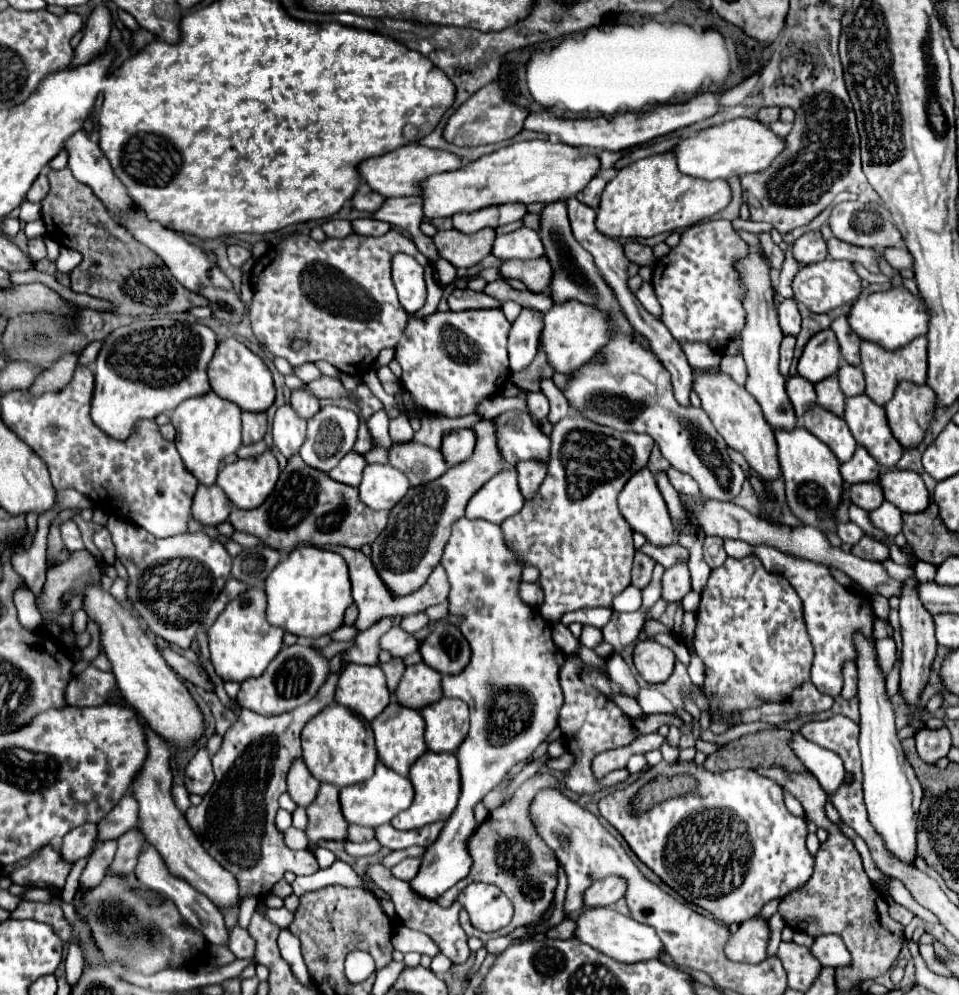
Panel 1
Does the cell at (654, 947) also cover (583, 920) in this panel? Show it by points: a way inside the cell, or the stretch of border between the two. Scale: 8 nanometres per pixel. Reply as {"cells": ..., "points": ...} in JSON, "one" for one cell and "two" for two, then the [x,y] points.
{"cells":"one","points":[[648,946]]}

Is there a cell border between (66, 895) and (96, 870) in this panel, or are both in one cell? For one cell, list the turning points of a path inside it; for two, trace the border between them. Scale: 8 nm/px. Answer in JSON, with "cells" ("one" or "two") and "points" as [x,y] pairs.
{"cells":"two","points":[[80,888],[80,876],[82,876],[82,872],[84,872],[84,868],[86,868],[88,864],[89,856]]}

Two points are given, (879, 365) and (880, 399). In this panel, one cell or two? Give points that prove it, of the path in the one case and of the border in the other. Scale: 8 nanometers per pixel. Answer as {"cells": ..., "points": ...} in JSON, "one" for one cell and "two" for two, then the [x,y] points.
{"cells":"one","points":[[881,382]]}

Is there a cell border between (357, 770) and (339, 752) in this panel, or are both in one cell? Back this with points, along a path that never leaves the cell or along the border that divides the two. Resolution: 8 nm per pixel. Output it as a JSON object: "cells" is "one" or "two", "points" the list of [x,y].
{"cells":"one","points":[[355,756]]}

